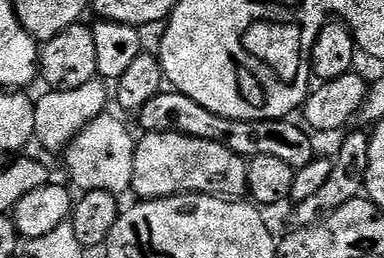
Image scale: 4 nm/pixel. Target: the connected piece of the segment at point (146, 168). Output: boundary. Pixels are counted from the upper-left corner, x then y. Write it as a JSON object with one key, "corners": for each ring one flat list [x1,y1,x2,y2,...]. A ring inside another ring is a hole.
{"corners":[[173,132,146,133,135,145,133,158,133,182,130,191,136,192,140,201,160,200,166,196,221,196,224,198,243,198,247,191,247,160,234,153,224,144,205,141,201,138,187,137]]}

